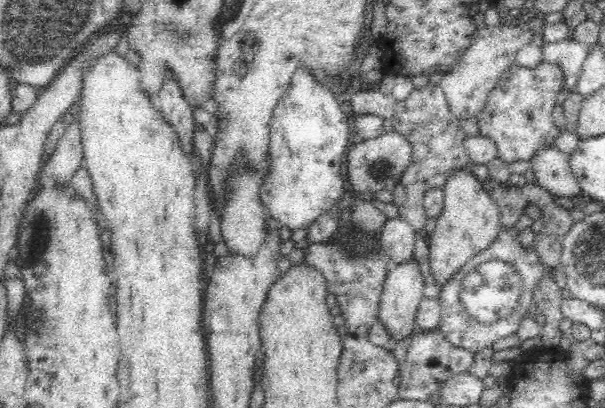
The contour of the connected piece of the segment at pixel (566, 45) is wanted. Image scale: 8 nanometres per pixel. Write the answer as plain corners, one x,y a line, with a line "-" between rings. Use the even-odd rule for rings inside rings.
535,30
537,32
537,39
533,41
539,44
543,53
543,60
548,63
557,65
563,73
565,79
564,89
570,92
577,91
577,81
583,69
583,63
588,55
588,48
582,42
577,40
561,40
560,42
547,43
540,39
544,35
544,31

